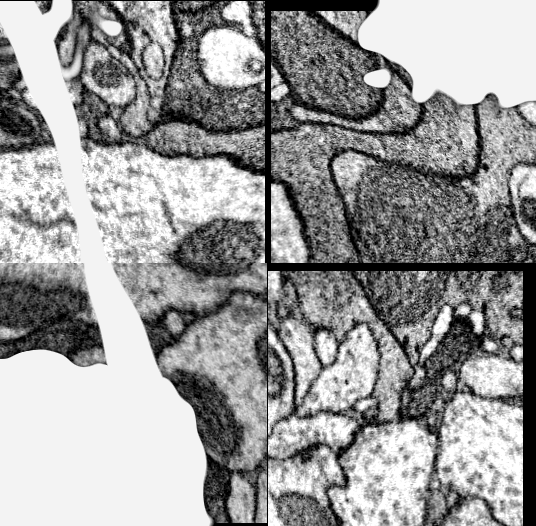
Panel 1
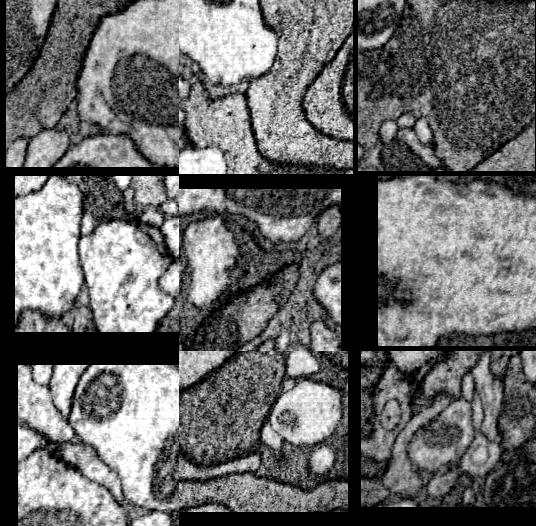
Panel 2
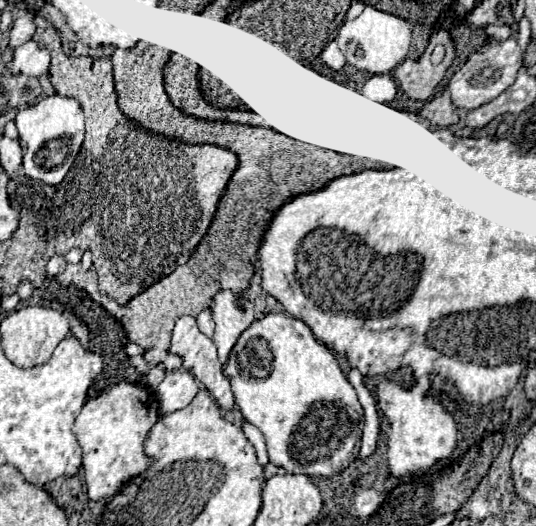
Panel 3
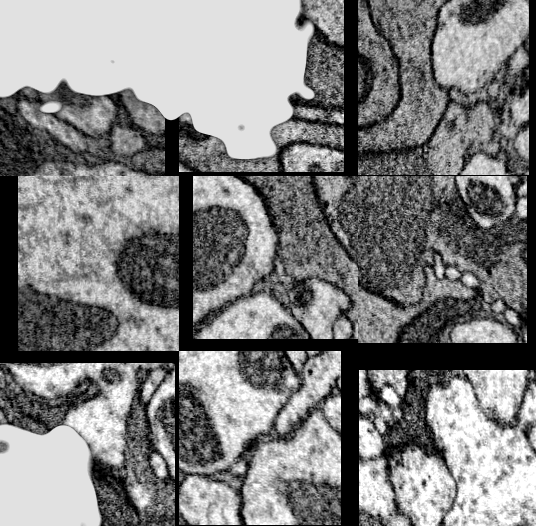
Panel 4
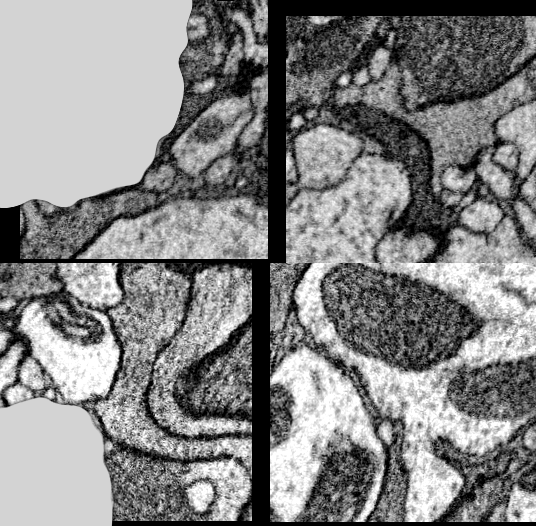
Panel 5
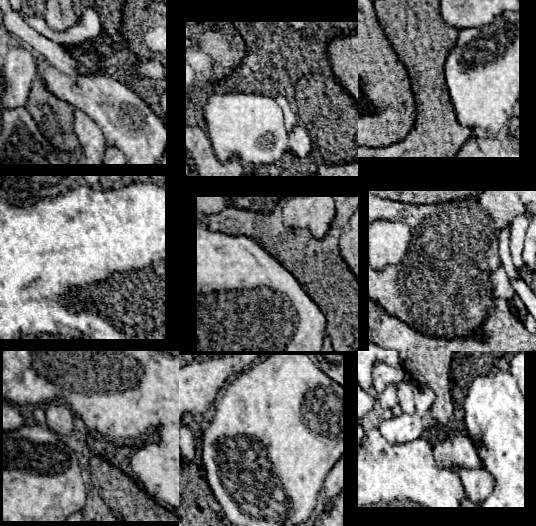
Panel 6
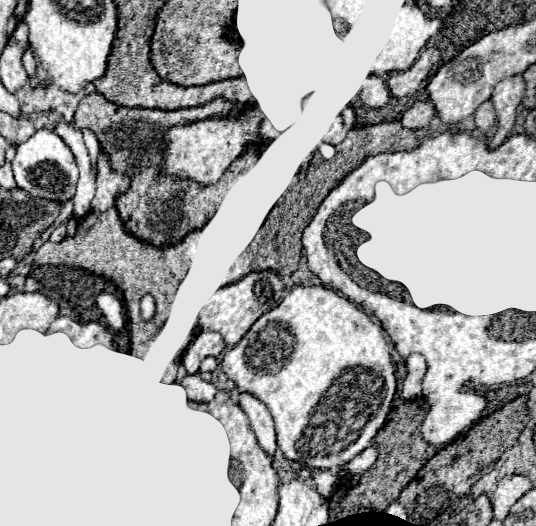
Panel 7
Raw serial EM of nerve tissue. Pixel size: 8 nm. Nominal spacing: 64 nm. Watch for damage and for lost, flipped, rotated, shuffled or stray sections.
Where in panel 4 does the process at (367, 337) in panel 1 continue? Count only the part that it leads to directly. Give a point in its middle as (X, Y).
(320, 377)

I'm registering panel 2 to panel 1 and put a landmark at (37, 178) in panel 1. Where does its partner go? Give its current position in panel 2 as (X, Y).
(507, 227)

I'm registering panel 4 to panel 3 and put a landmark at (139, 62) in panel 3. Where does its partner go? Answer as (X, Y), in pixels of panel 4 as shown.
(427, 88)

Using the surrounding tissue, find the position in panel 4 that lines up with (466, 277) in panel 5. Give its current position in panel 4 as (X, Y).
(114, 214)

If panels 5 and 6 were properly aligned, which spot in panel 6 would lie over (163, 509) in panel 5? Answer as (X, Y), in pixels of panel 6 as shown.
(424, 254)

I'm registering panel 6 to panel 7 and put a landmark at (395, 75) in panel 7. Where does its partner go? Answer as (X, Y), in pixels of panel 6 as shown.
(230, 164)

